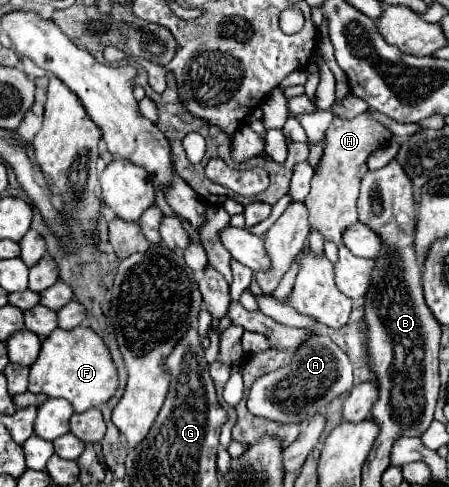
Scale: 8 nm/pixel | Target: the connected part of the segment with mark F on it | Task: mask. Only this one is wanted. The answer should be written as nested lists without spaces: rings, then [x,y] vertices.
[[[74,327],[70,331],[66,329],[54,329],[44,341],[42,341],[42,351],[38,361],[30,367],[30,385],[28,389],[32,393],[44,393],[48,397],[62,397],[68,399],[74,407],[76,413],[80,411],[88,411],[92,407],[102,407],[118,389],[118,373],[116,373],[116,365],[112,363],[108,345],[102,341],[102,337],[92,331],[90,327]]]

